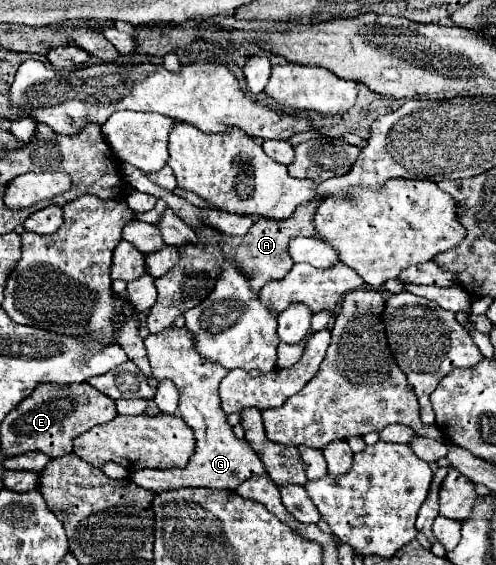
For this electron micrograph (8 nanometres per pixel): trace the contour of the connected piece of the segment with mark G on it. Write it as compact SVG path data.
M167 327L161 333L147 335L145 339L147 357L153 369L155 379L171 379L179 389L179 417L187 421L187 425L195 431L197 447L191 457L187 469L141 469L133 471L131 479L153 493L183 489L183 487L215 487L215 489L231 489L235 491L245 479L253 475L263 475L265 465L253 453L251 445L245 439L237 439L233 435L231 425L227 423L227 415L219 405L219 381L229 373L221 365L211 361L203 361L195 347L191 345L191 335L181 329Z

